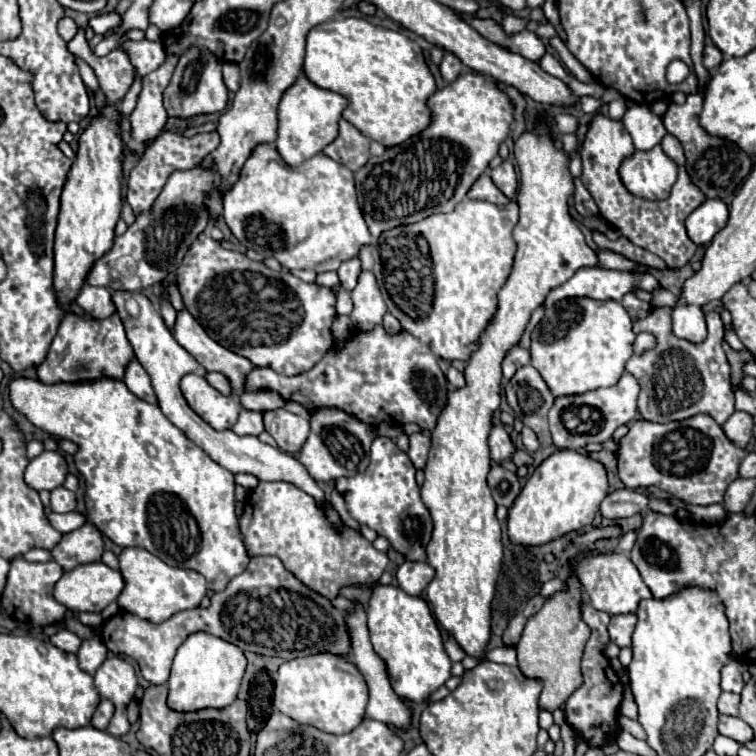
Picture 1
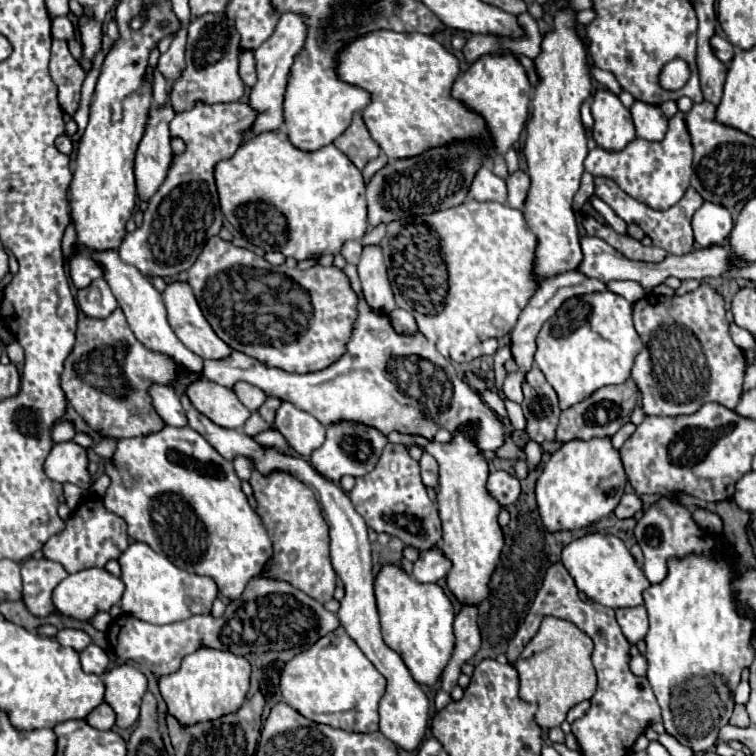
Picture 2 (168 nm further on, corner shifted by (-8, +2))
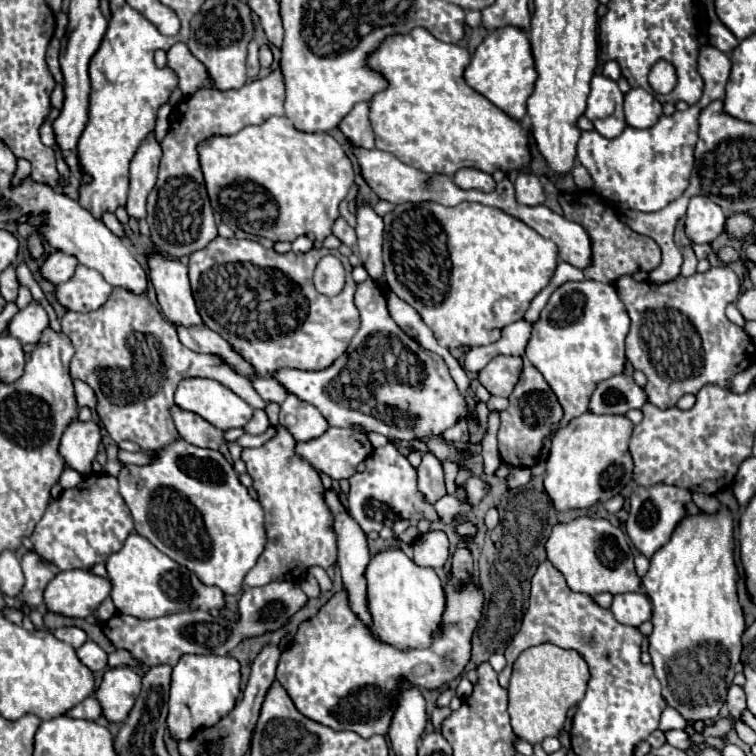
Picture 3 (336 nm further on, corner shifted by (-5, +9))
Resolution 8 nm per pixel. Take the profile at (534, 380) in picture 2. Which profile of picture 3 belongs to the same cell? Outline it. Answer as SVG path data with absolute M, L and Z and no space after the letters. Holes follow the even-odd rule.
M525 358L525 366L519 376L519 382L515 384L509 396L509 410L503 410L501 414L501 426L497 436L499 436L499 452L503 462L509 462L513 466L535 466L539 460L543 438L547 436L551 424L559 422L561 416L563 410L553 390L545 382L543 374Z

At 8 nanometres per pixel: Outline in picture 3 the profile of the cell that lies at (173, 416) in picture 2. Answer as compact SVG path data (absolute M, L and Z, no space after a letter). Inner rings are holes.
M177 404L171 408L171 418L177 426L177 432L191 442L193 446L201 448L219 448L223 442L223 432L215 428L213 424L207 424L201 416L195 416L195 412L183 412Z

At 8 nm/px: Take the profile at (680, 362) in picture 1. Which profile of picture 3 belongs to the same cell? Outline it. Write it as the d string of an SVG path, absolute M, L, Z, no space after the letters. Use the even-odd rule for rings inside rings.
M729 266L689 278L679 276L667 284L635 282L621 276L615 288L631 318L625 354L633 368L647 376L649 404L671 408L683 394L697 394L707 384L729 388L731 378L755 362L751 338L725 316L725 306L739 296L739 278Z

